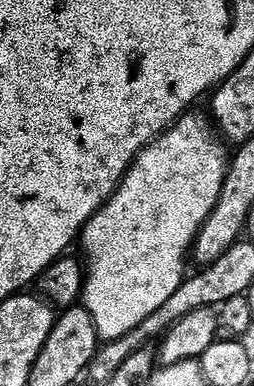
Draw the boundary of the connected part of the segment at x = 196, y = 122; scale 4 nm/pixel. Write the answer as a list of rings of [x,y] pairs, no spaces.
[[[194,112],[183,113],[166,132],[139,153],[106,206],[92,215],[90,222],[80,230],[81,256],[84,258],[84,284],[80,301],[92,315],[103,342],[120,339],[144,323],[148,315],[164,307],[164,302],[182,286],[188,273],[186,257],[188,261],[194,240],[198,238],[198,230],[220,199],[228,168],[227,146],[216,132],[211,118]]]

